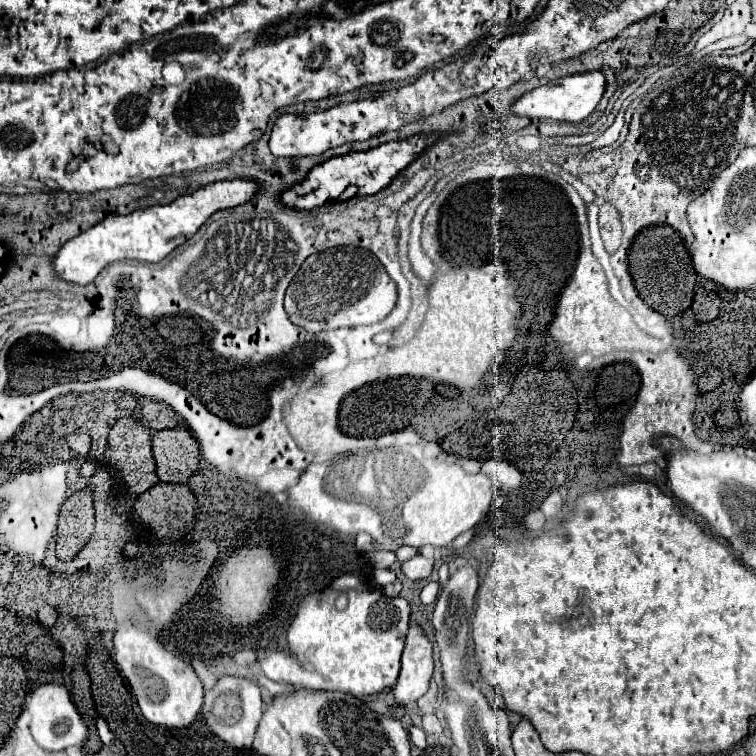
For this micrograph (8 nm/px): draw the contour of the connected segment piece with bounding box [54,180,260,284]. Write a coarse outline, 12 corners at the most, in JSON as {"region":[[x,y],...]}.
{"region":[[254,180],[108,216],[62,246],[56,276],[90,284],[116,260],[160,262]]}

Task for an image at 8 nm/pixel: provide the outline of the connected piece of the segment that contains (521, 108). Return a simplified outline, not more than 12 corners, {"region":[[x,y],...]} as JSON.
{"region":[[572,74],[530,90],[512,112],[582,122],[594,112],[606,76]]}

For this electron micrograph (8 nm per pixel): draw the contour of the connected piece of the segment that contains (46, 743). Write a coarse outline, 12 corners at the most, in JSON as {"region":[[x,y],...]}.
{"region":[[62,684],[28,694],[32,736],[44,750],[80,746],[88,728]]}

